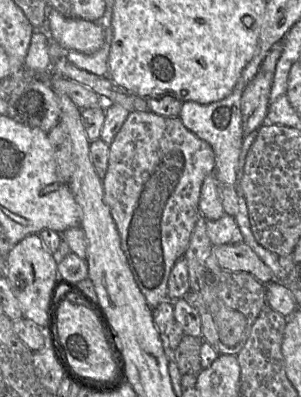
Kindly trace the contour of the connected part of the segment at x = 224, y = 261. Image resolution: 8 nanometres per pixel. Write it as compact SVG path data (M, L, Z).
M244 242L214 246L214 254L222 270L248 272L264 285L275 281L272 270Z

